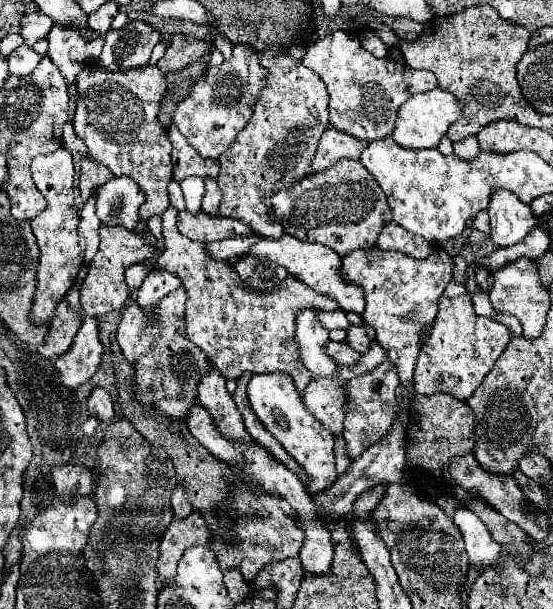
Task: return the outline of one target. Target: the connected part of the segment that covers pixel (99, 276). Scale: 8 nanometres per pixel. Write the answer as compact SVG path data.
M102 224L100 226L100 248L88 266L88 276L84 278L82 288L80 288L80 304L82 304L84 314L96 318L96 316L120 310L126 298L130 296L130 290L124 282L126 268L138 262L148 262L150 258L154 258L154 254L156 254L156 246L148 244L138 234L128 232L126 228L120 228L120 226Z

